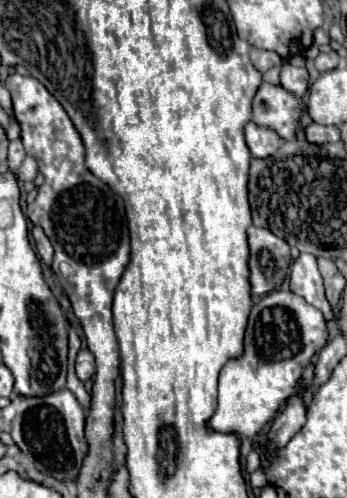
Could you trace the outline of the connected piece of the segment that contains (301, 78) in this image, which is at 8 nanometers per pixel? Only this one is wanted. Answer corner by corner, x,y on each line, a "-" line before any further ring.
282,58
282,68
280,68
280,84
294,92
298,98
302,98
308,90
308,72
306,68
292,66
288,58

